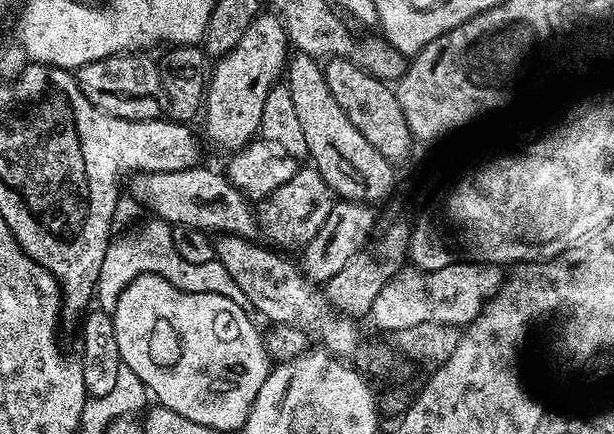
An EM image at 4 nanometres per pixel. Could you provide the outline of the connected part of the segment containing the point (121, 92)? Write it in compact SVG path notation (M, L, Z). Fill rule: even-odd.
M139 52L114 54L107 58L106 66L101 60L93 60L74 71L81 92L85 92L85 100L89 100L89 104L101 108L101 112L105 112L109 116L117 116L121 120L167 118L166 94L161 84L158 65L143 57L147 56ZM104 66L108 70L108 74L99 74L99 70L103 70ZM119 101L123 101L131 110L119 106Z

